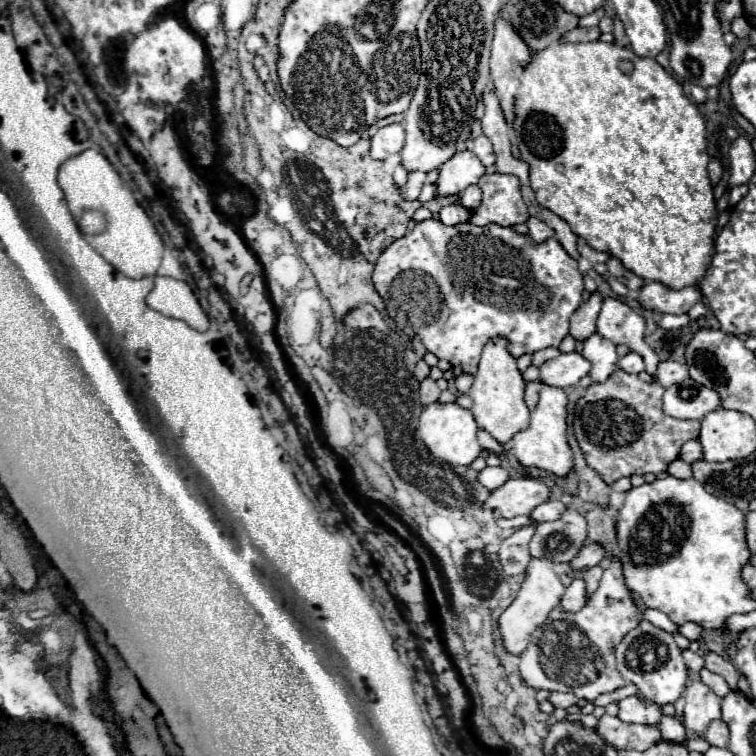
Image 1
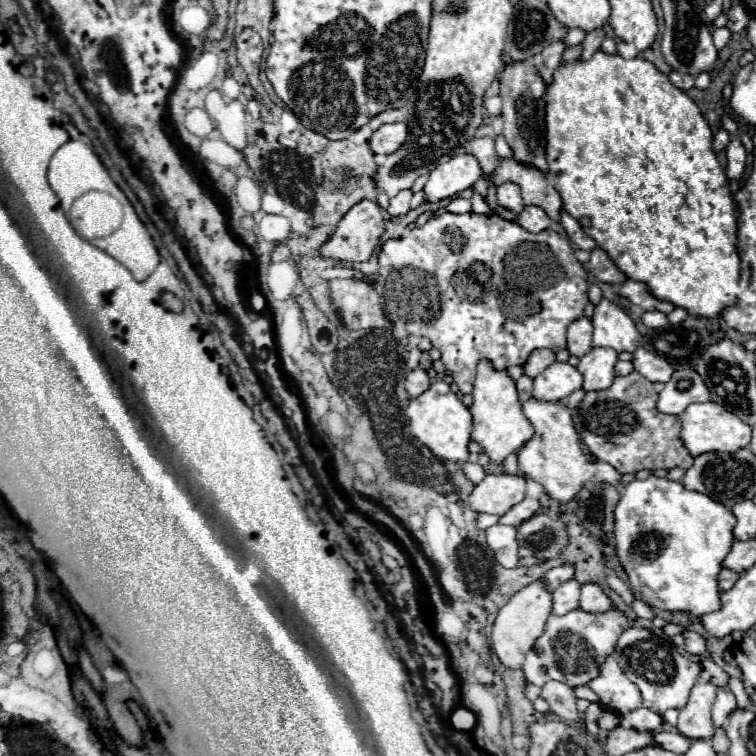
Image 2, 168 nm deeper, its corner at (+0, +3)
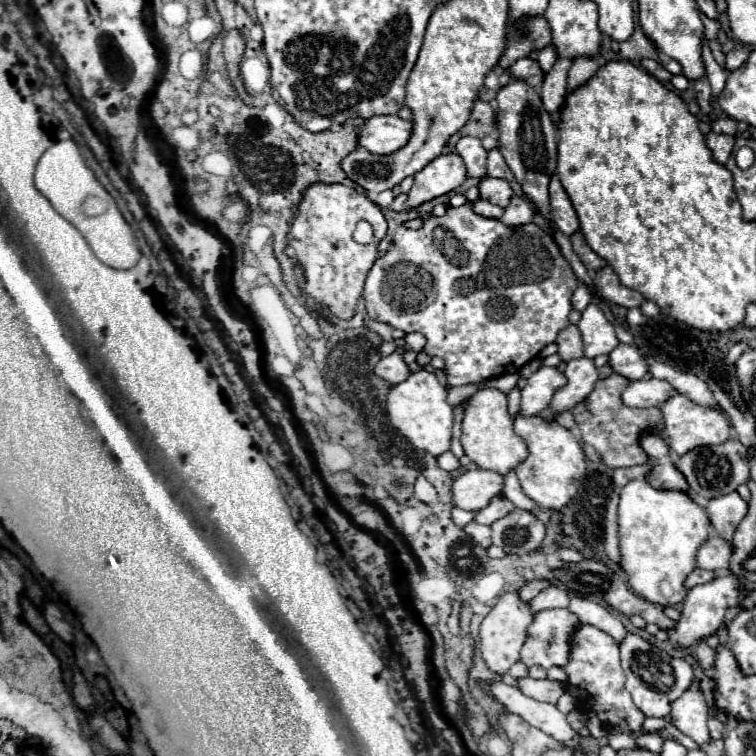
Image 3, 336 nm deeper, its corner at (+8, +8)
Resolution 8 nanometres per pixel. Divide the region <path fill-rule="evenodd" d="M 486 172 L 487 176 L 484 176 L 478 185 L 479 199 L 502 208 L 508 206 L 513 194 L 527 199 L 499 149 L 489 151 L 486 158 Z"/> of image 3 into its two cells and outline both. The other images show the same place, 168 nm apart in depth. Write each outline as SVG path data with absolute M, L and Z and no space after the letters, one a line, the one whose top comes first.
M494 148L489 151L486 158L486 172L487 176L506 179L513 189L513 194L527 199L524 192L522 192L522 188L518 186L514 175L510 172L510 167L506 164L506 160L504 160L504 156L502 156L499 149Z
M484 176L478 189L480 189L479 199L502 208L507 207L513 197L513 189L506 179Z

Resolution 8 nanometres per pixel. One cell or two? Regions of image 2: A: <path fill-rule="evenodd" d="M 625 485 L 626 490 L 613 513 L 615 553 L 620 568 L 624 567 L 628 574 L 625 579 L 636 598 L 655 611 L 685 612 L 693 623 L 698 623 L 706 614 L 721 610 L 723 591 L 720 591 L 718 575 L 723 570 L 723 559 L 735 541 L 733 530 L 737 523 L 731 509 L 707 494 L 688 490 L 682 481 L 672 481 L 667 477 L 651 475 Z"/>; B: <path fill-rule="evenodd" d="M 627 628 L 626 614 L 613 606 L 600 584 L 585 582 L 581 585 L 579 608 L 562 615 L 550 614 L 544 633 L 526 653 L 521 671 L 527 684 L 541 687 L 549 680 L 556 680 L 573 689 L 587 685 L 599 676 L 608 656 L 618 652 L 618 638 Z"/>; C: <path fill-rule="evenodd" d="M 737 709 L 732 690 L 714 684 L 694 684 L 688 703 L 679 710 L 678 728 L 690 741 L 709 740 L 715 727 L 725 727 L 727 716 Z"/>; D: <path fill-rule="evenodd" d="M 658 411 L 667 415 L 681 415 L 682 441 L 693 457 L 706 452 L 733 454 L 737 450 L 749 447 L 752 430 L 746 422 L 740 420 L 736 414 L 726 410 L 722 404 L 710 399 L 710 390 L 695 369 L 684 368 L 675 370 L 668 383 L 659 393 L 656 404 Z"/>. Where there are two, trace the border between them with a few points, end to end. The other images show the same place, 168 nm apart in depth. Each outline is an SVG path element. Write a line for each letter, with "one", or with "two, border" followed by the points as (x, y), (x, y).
A: one
B: two, border (612, 605), (600, 612), (590, 612), (579, 608)
C: two, border (717, 688), (716, 697), (711, 707), (711, 720), (715, 726)
D: two, border (710, 401), (691, 403), (681, 415)

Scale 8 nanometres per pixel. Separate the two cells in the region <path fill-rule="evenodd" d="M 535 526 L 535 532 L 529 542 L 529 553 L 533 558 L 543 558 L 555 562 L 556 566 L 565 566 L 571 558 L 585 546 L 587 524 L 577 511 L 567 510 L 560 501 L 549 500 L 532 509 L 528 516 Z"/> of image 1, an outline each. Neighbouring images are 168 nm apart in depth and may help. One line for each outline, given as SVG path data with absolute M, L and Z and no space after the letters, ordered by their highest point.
M549 500L534 507L528 517L532 524L535 525L538 524L538 522L554 520L554 518L560 517L564 511L567 511L567 507L565 507L563 503Z
M567 510L550 521L535 524L535 532L529 542L533 558L543 558L565 566L585 546L587 524L577 511Z

